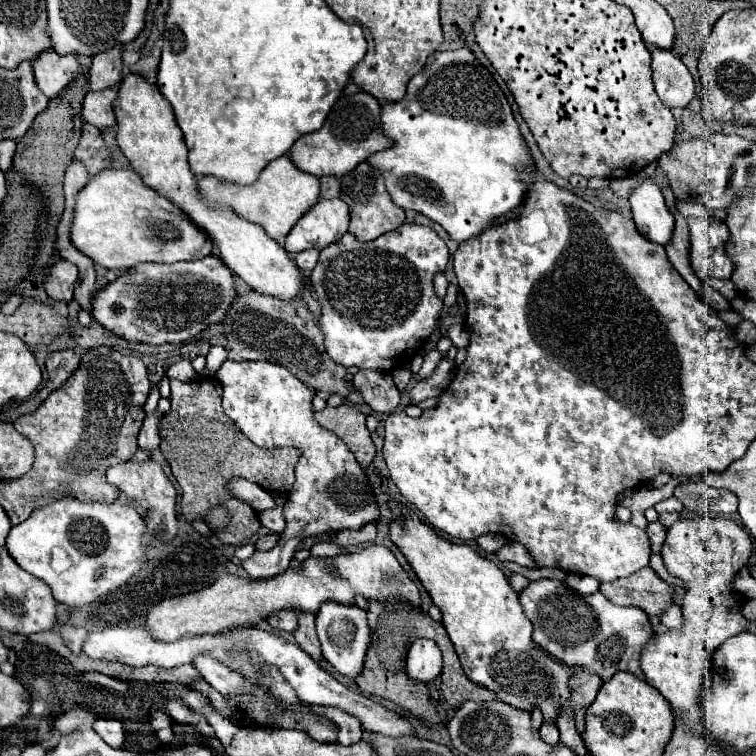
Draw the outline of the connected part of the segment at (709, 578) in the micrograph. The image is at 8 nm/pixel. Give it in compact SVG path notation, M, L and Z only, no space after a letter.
M728 518L678 520L668 528L662 546L662 558L668 572L684 582L684 596L680 600L684 624L678 630L652 634L642 648L640 666L646 682L668 700L684 728L700 738L708 738L702 722L702 694L706 690L704 682L710 656L724 640L748 630L748 620L742 614L746 598L742 592L734 590L734 580L748 564L750 554L750 534L736 520Z

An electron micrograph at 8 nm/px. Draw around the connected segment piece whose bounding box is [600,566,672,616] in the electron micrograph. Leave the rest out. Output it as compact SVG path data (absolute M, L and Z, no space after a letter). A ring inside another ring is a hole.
M646 566L628 578L620 578L610 584L602 584L600 592L612 604L632 604L642 608L646 614L662 616L664 608L672 602L672 588L658 578L658 574Z

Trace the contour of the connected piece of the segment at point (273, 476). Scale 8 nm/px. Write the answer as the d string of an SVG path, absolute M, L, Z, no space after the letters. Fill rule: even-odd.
M200 376L200 378L194 378L190 382L180 382L180 380L170 380L170 388L172 388L172 396L170 396L170 404L172 404L172 410L168 416L162 418L160 422L160 450L162 454L166 456L166 460L170 462L170 468L172 468L172 474L176 478L176 482L180 484L182 488L182 502L180 502L180 512L182 516L192 524L196 520L202 520L206 522L206 516L214 510L214 508L220 508L224 506L228 510L228 516L230 516L230 524L226 524L222 530L216 532L216 536L224 542L224 544L234 544L234 546L240 546L240 544L246 544L248 538L252 538L258 530L260 530L260 518L258 514L244 502L236 500L228 490L228 482L234 478L234 476L242 476L242 478L248 478L250 482L256 482L258 486L270 490L270 492L290 492L292 484L294 484L294 466L298 462L297 448L284 447L274 449L258 448L256 444L252 444L242 432L240 428L236 428L236 424L224 414L222 410L222 388L218 384L216 378L210 378L210 376Z

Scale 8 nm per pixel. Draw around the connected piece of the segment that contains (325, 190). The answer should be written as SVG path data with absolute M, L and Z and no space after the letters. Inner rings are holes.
M322 176L320 178L320 198L336 198L340 196L340 180L336 176Z

